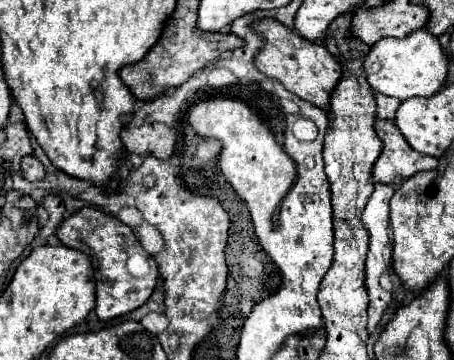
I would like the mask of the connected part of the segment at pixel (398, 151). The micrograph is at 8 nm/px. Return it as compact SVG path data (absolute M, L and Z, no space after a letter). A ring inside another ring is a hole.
M376 120L374 128L384 144L380 158L372 168L374 182L400 186L412 174L434 170L438 166L438 158L414 152L414 148L406 144L406 138L398 132L398 126L392 120Z

